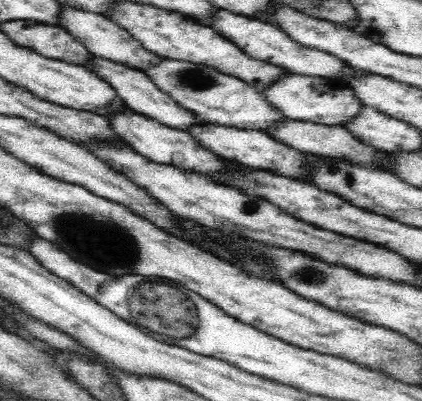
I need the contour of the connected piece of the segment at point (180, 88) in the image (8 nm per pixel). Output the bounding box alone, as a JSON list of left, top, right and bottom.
[148,59,285,133]

